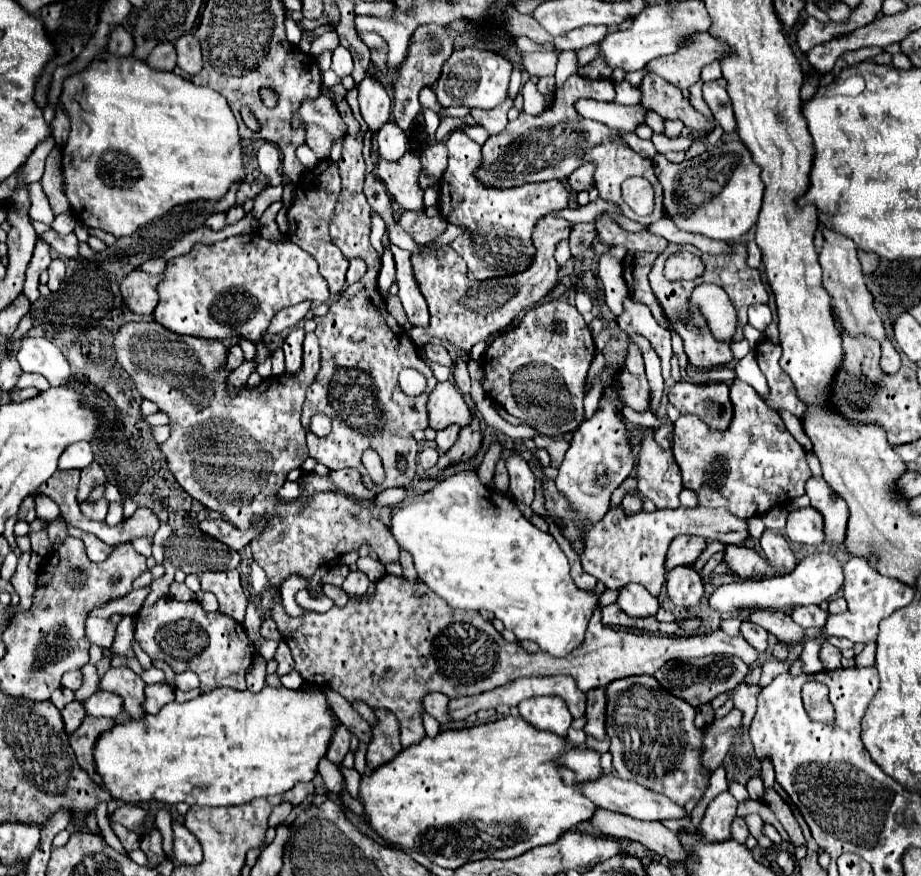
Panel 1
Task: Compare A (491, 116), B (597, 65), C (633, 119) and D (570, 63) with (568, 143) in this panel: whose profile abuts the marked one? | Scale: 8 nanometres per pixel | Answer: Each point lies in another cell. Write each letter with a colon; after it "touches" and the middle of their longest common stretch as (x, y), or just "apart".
A: touches (501, 130)
B: touches (592, 78)
C: touches (593, 119)
D: touches (566, 80)

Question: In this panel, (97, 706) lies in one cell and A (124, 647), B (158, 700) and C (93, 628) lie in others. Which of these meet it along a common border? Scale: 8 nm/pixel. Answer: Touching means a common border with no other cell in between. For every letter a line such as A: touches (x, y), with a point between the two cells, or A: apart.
A: apart
B: apart
C: apart

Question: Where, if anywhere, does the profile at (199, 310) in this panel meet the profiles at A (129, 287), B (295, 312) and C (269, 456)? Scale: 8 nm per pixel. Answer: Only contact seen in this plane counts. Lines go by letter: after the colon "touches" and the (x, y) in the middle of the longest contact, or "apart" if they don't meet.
A: touches (158, 295)
B: touches (288, 306)
C: touches (182, 334)

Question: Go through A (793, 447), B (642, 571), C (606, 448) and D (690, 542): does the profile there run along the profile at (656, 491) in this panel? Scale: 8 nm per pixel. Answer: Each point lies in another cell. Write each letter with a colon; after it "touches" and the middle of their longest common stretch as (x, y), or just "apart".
A: touches (678, 467)
B: touches (668, 508)
C: touches (636, 463)
D: apart

